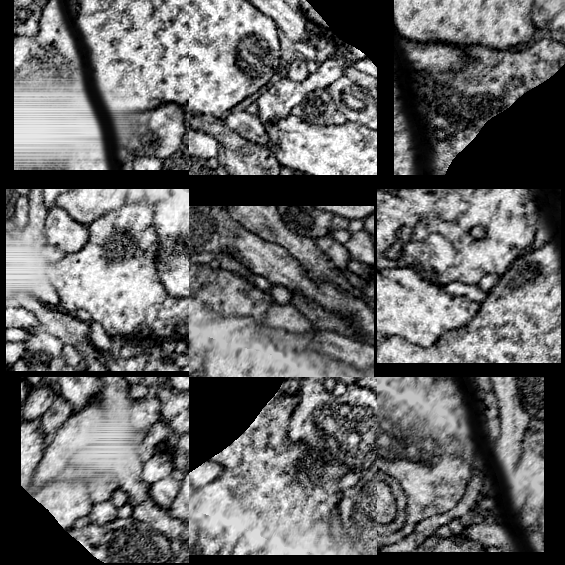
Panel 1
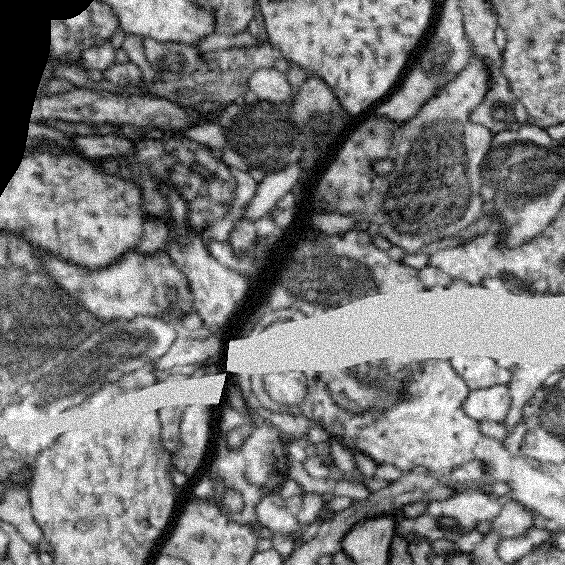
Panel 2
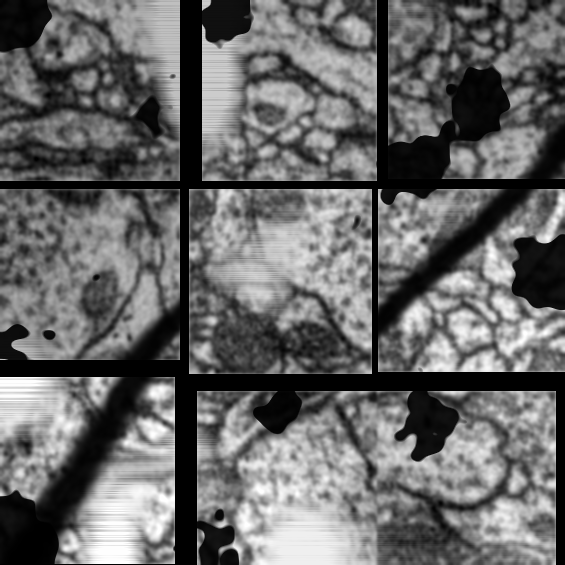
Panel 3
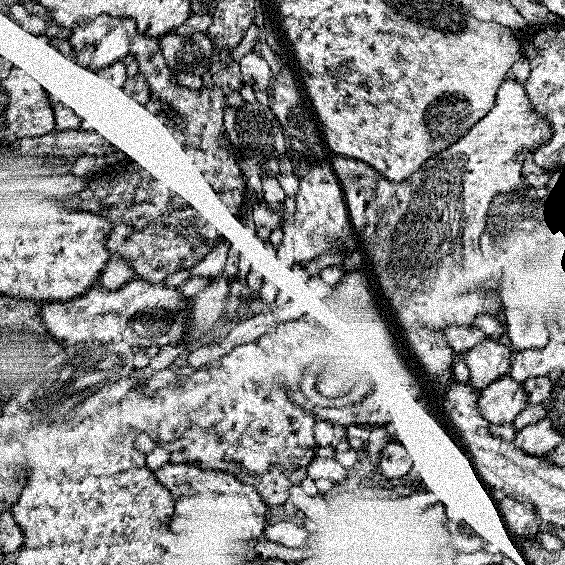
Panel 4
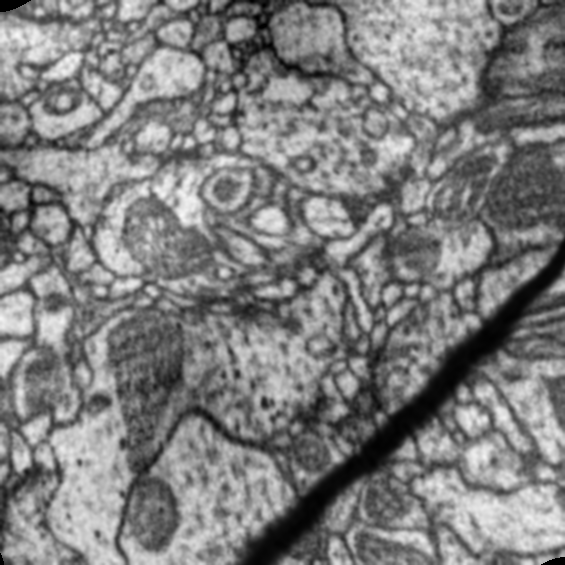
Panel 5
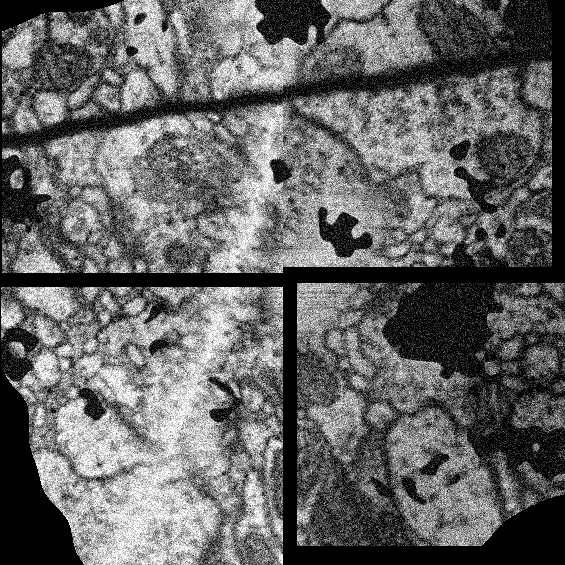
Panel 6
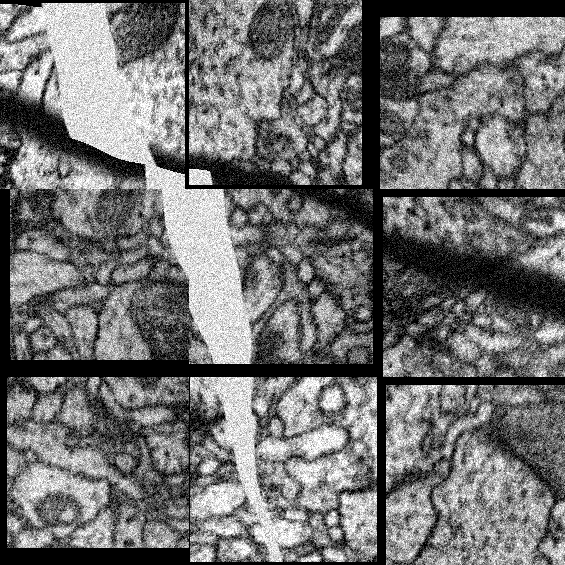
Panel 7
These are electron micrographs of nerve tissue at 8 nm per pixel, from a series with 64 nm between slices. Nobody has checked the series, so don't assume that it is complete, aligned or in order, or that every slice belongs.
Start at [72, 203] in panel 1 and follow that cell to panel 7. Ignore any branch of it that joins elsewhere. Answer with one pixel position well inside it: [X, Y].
[83, 322]

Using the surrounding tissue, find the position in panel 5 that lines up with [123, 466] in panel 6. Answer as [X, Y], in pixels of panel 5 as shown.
[347, 43]

